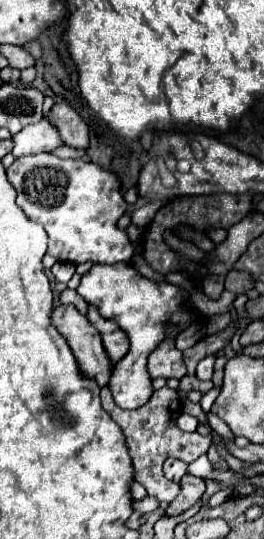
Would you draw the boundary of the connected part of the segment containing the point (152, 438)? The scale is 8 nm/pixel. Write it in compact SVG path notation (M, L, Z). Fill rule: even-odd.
M168 385L154 391L152 399L140 407L140 409L134 409L134 411L126 411L126 409L120 409L114 399L112 399L112 391L108 387L102 387L102 407L104 411L120 425L124 437L126 437L126 445L128 445L128 453L132 457L132 467L134 467L134 479L144 485L144 489L148 491L148 495L156 497L158 501L166 501L170 503L176 495L178 495L178 483L172 483L168 481L164 475L162 475L162 463L168 459L168 457L176 457L184 463L192 463L196 461L202 453L208 451L208 447L212 445L212 439L214 439L214 431L206 437L198 435L198 433L184 433L178 429L176 425L176 419L180 417L182 413L182 401L178 397L178 391L170 389Z

